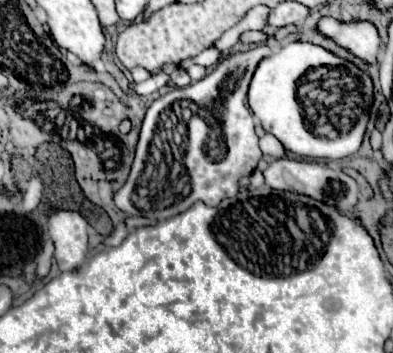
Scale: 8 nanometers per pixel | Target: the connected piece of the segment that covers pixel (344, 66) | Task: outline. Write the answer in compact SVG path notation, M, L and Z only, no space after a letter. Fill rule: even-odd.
M290 42L278 52L262 58L262 62L256 66L248 88L248 104L254 116L262 122L262 128L274 134L286 146L286 150L308 158L340 160L356 154L362 146L370 112L366 104L374 102L372 90L372 78L350 60L342 60L340 56L312 42ZM294 86L298 86L298 94L294 94ZM298 100L304 106L304 120L316 114L318 124L332 124L338 132L320 132L316 126L308 128L306 122L302 122L302 106L298 106Z

